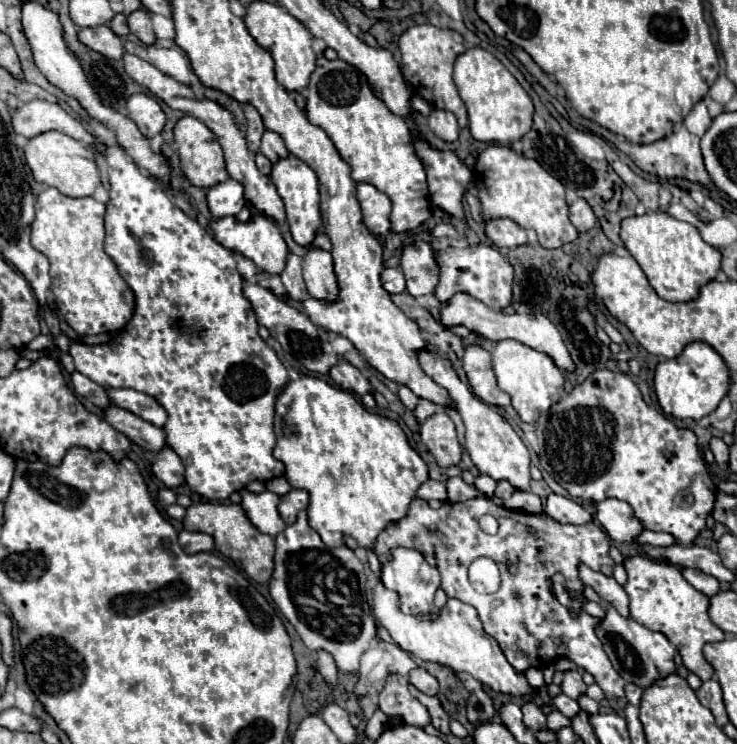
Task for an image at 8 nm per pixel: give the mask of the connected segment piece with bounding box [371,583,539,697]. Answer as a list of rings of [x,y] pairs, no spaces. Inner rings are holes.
[[[377,583],[371,589],[371,595],[373,595],[371,597],[373,615],[379,621],[379,625],[383,625],[389,631],[389,635],[393,637],[393,641],[401,649],[409,651],[411,655],[425,659],[425,661],[447,665],[455,673],[467,671],[475,679],[479,679],[483,685],[491,687],[493,691],[507,693],[513,697],[533,695],[539,691],[527,683],[525,673],[513,669],[513,665],[507,661],[497,641],[489,633],[485,633],[475,607],[461,603],[459,599],[447,599],[447,605],[443,609],[439,609],[439,617],[435,621],[421,621],[415,615],[401,613],[397,595],[393,595],[393,591],[385,589],[381,583]]]

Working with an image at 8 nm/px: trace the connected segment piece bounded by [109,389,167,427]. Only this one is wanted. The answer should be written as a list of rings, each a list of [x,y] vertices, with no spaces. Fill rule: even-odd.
[[[111,389],[109,397],[117,407],[139,415],[141,419],[157,427],[163,427],[167,423],[167,411],[159,405],[157,399],[149,397],[147,393],[141,393],[135,389]]]

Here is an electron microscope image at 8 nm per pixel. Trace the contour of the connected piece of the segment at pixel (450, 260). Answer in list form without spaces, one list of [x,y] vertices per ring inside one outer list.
[[[487,243],[469,245],[465,249],[449,247],[445,251],[437,251],[439,261],[439,285],[435,289],[435,297],[445,303],[459,291],[471,293],[475,299],[481,299],[485,305],[493,309],[503,309],[511,303],[511,285],[513,285],[513,265],[493,247]]]

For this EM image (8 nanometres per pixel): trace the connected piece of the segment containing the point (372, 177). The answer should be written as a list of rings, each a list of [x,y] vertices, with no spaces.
[[[323,53],[317,55],[317,69],[311,73],[311,81],[307,85],[307,107],[305,107],[307,119],[321,127],[329,139],[333,141],[335,149],[343,157],[343,161],[349,163],[351,167],[351,177],[353,181],[365,181],[375,185],[379,191],[387,193],[393,211],[391,211],[391,229],[401,233],[401,231],[411,231],[425,223],[431,217],[431,203],[429,203],[429,189],[427,189],[427,177],[423,163],[415,155],[413,141],[409,135],[409,125],[405,119],[393,115],[381,99],[377,99],[369,87],[369,81],[361,71],[357,71],[353,65],[349,65],[343,59],[329,61]]]

